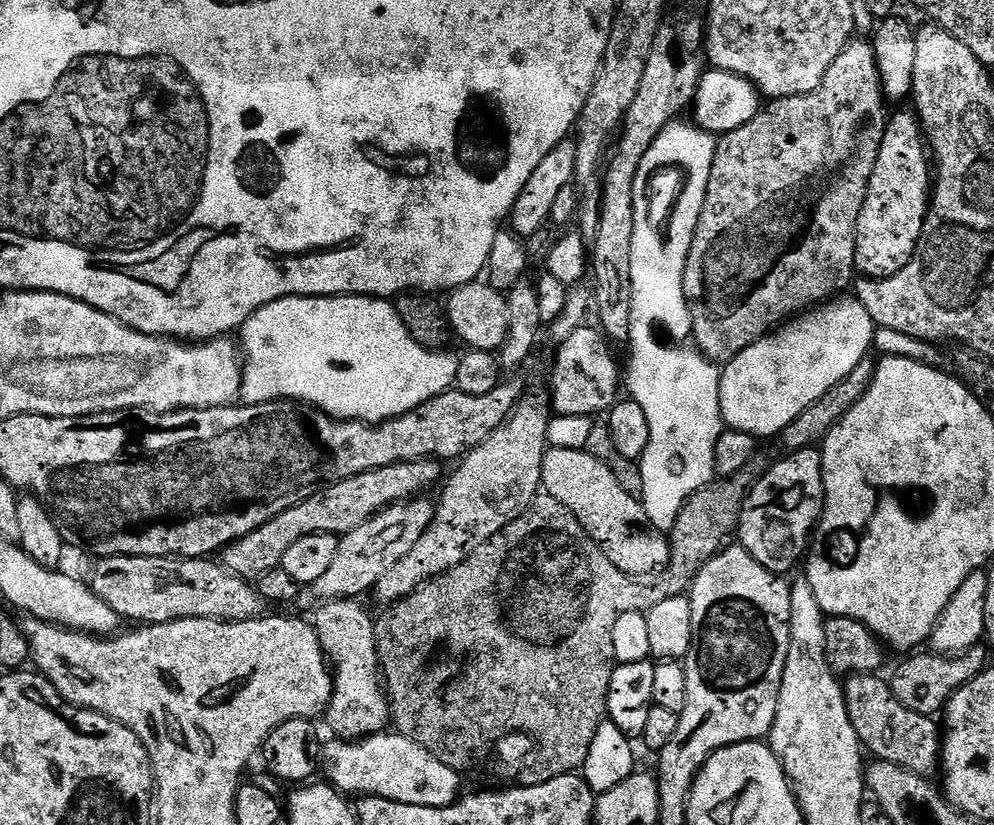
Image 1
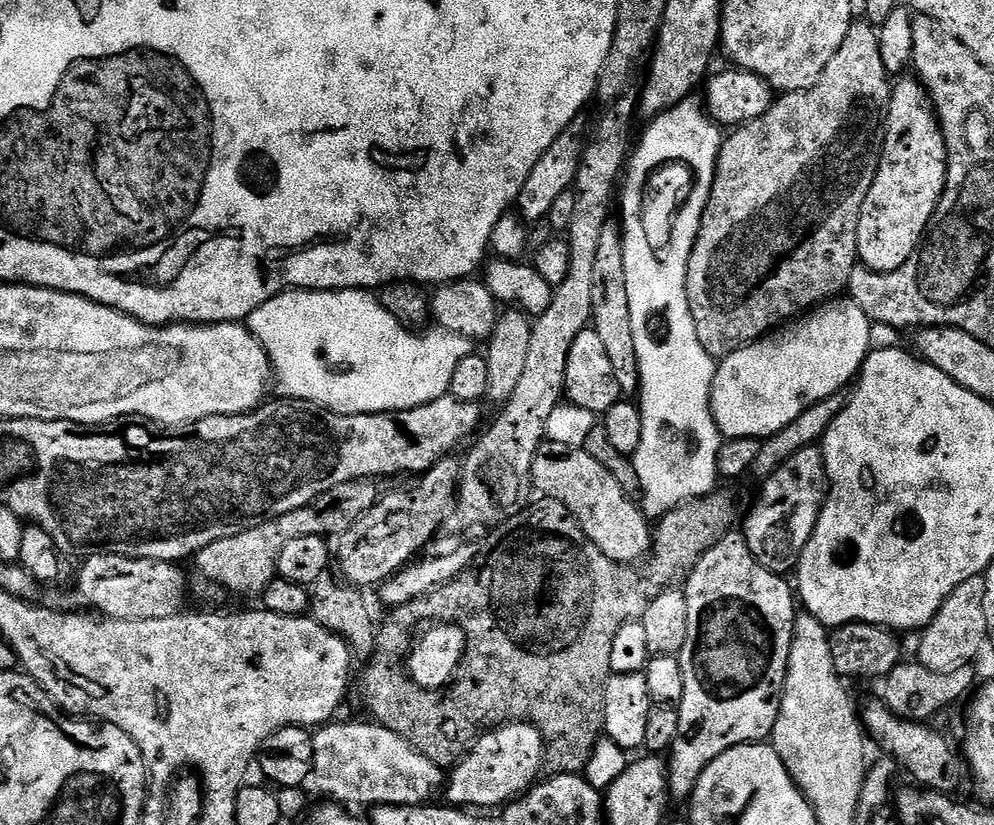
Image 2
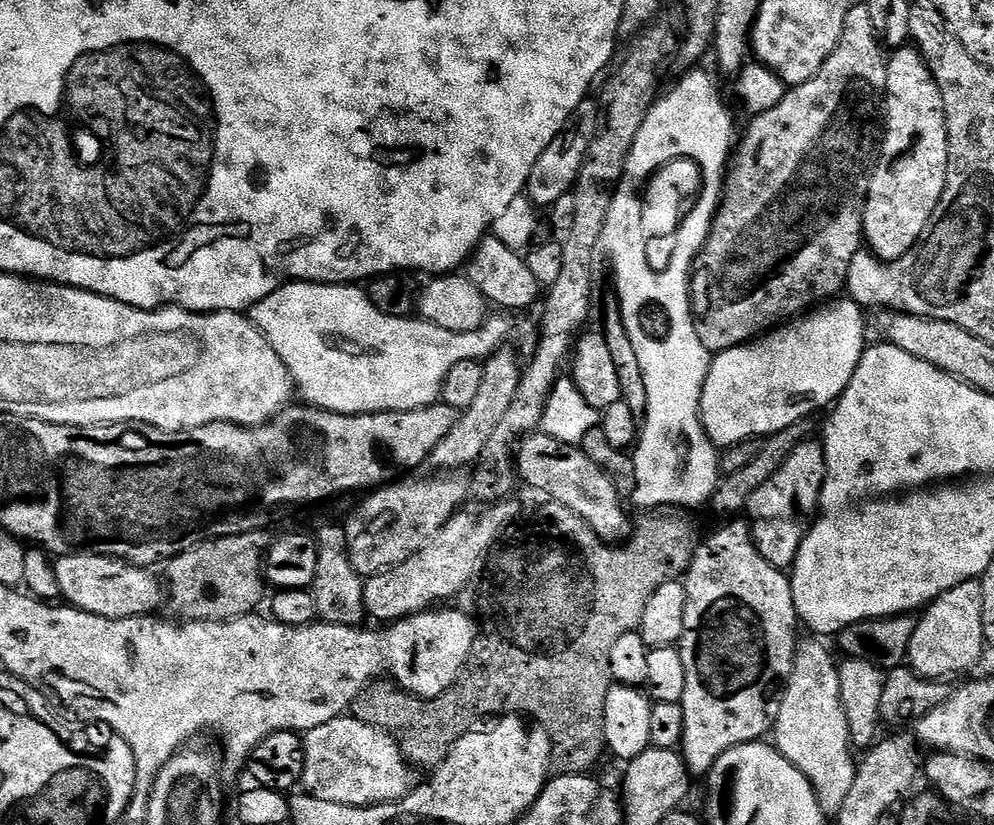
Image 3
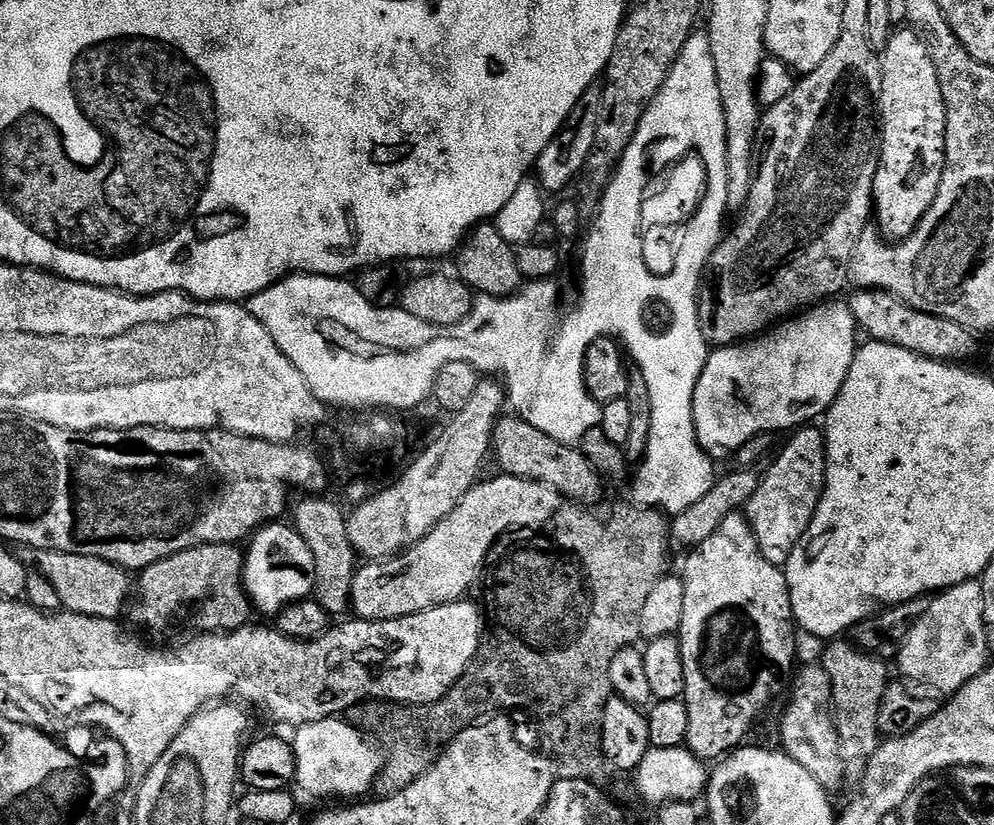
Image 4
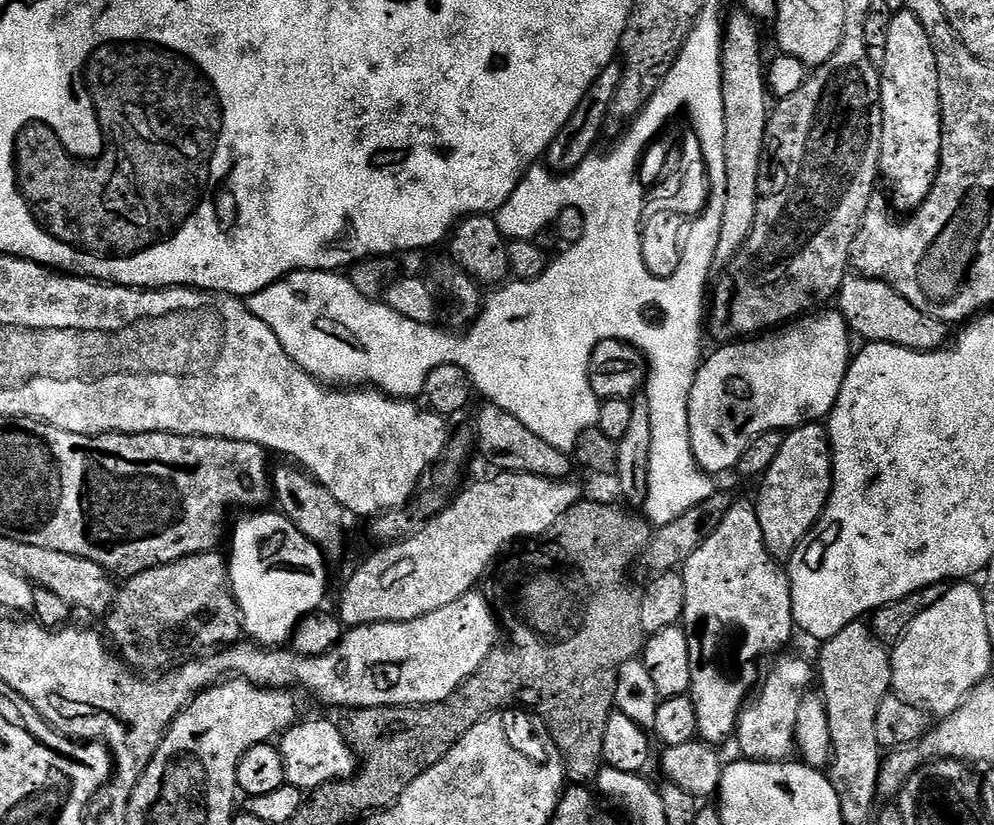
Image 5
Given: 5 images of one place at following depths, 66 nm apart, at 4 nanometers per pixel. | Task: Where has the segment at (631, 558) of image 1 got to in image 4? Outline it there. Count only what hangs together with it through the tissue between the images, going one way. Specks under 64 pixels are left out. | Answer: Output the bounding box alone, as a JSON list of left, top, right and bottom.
[491,415,602,502]

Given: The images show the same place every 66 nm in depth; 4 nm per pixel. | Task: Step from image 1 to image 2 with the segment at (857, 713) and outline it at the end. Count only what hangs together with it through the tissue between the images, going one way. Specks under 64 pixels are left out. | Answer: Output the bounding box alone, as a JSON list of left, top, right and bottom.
[862,698,966,794]

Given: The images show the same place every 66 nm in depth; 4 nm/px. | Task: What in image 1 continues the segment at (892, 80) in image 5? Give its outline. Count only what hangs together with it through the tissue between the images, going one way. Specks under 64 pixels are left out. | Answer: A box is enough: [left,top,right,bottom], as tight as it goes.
[856,111,934,280]

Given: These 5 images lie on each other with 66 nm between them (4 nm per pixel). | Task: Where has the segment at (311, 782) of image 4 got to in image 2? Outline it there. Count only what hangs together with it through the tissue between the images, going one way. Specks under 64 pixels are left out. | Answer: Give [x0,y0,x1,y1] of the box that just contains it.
[311,722,446,806]

